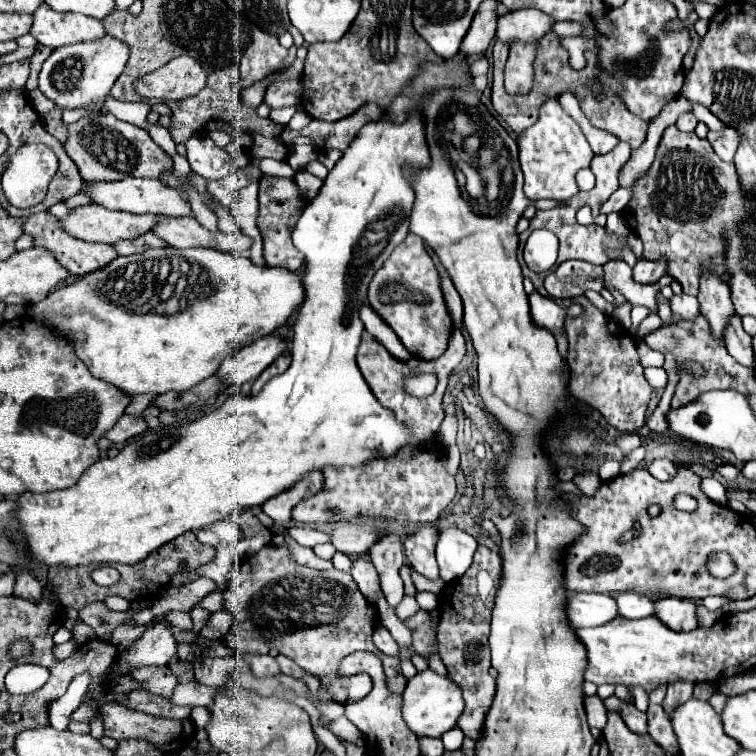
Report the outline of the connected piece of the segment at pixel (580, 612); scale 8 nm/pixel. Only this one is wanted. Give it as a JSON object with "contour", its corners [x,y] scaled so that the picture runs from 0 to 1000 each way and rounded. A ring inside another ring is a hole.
{"contour":[[[758,786],[750,794],[755,831],[795,828],[816,815],[816,799],[806,786]]]}

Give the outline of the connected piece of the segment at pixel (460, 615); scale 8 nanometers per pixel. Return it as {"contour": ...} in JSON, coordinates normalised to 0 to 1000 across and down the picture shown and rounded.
{"contour":[[[634,722],[620,757],[615,757],[610,767],[602,767],[599,772],[591,772],[583,780],[581,802],[578,802],[583,812],[581,831],[578,831],[581,868],[594,886],[594,897],[610,907],[612,926],[615,926],[615,939],[604,960],[626,981],[634,981],[639,976],[642,947],[655,921],[655,899],[647,894],[649,870],[647,870],[644,841],[647,841],[647,825],[649,825],[649,810],[652,810],[652,788],[657,786],[660,767],[663,767],[660,733],[649,730],[642,722]]]}

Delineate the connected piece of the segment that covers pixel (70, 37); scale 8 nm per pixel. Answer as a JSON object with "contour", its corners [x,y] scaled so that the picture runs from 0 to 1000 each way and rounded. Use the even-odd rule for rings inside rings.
{"contour":[[[54,5],[44,16],[41,48],[65,63],[99,58],[107,53],[126,53],[139,45],[134,26],[107,21],[102,16],[70,16],[62,5]]]}

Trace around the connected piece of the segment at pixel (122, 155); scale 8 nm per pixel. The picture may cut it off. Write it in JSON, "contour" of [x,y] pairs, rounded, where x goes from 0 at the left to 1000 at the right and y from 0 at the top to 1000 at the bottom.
{"contour":[[[134,148],[134,153],[110,153],[97,164],[86,164],[86,169],[89,185],[83,196],[102,217],[110,238],[163,238],[168,233],[208,235],[229,217],[226,206],[221,206],[189,169],[160,161],[144,148]]]}

